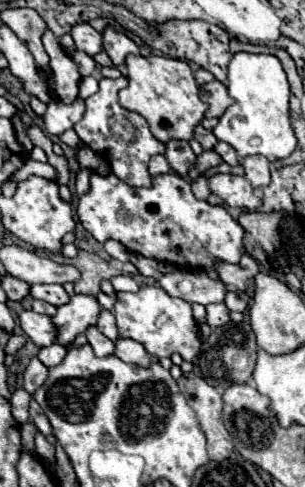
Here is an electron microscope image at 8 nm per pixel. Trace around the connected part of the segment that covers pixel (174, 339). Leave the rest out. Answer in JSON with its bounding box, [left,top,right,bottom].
[114,285,202,361]

